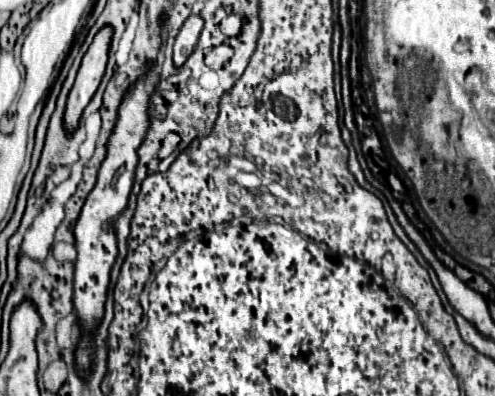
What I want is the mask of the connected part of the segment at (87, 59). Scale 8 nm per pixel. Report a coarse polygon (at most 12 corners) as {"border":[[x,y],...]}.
{"border":[[110,26],[102,28],[82,58],[64,112],[66,134],[104,76]]}

